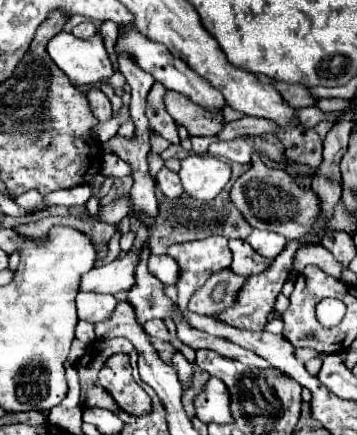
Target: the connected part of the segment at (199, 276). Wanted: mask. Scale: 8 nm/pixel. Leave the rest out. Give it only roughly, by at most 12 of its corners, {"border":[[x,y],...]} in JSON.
{"border":[[227,238],[169,246],[179,264],[177,306],[231,266]]}

